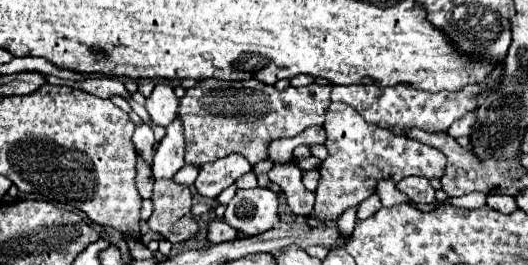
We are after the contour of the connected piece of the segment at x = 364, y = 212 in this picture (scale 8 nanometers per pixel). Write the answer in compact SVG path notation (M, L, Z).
M373 194L358 206L357 219L367 219L373 216L381 207L382 203L379 196L377 194Z

